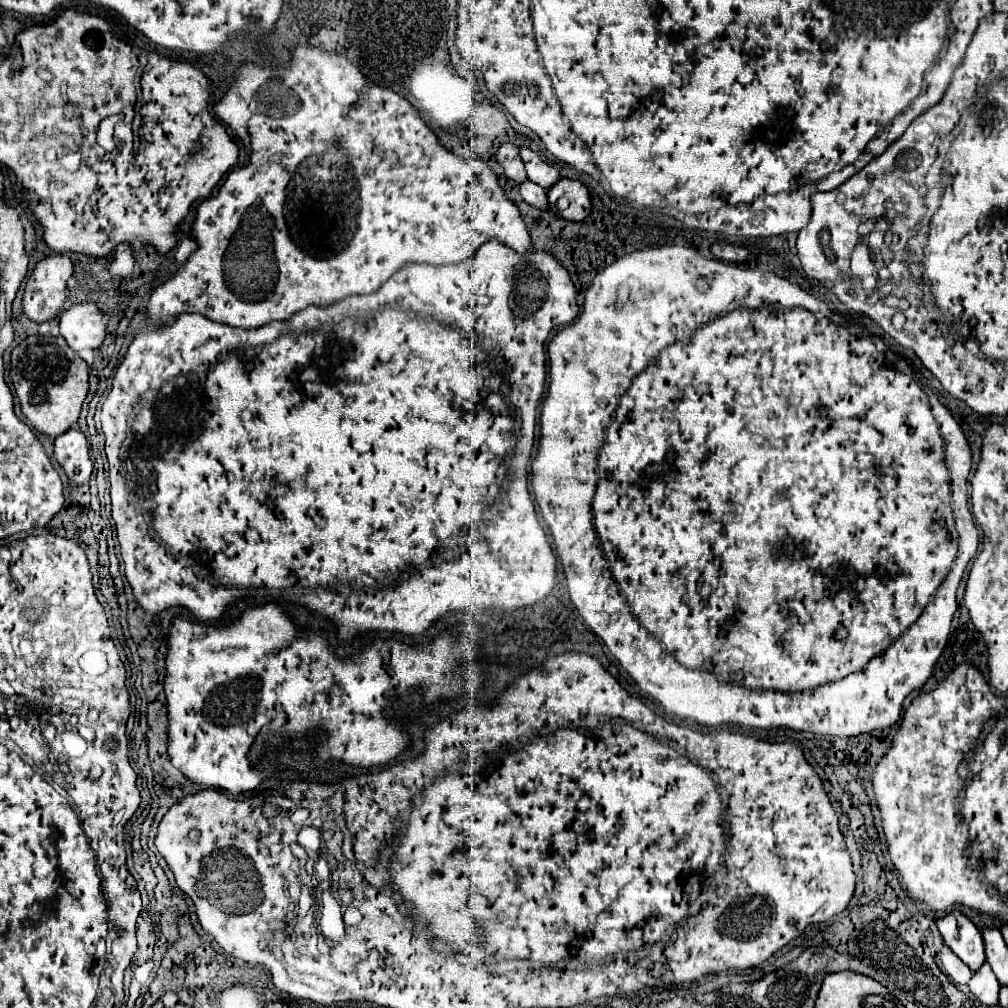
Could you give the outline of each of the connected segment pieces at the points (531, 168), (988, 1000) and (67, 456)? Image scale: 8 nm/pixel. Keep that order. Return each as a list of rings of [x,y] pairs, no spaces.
[[[519,147],[519,155],[521,155],[521,161],[525,163],[527,177],[537,185],[541,185],[543,189],[549,189],[553,183],[559,181],[559,171],[549,163],[545,163],[533,149]]]
[[[985,963],[981,967],[981,971],[973,973],[971,981],[969,981],[969,989],[971,993],[987,1007],[995,1007],[997,1005],[997,991],[1001,989],[997,977],[993,975],[989,963]]]
[[[69,429],[55,439],[55,459],[63,467],[69,481],[85,485],[91,477],[93,463],[89,459],[87,439],[79,429]]]

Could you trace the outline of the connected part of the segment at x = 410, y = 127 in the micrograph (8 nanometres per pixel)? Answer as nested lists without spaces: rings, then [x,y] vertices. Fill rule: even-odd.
[[[297,47],[295,53],[293,53],[291,63],[287,67],[243,65],[239,69],[237,81],[229,87],[227,95],[221,101],[217,101],[215,113],[217,113],[217,117],[221,121],[225,121],[233,132],[235,132],[237,138],[238,129],[247,125],[250,139],[249,144],[243,145],[247,154],[249,154],[249,163],[239,163],[239,168],[237,164],[229,171],[227,181],[221,185],[219,193],[213,195],[211,199],[205,199],[199,205],[197,219],[193,223],[193,237],[199,241],[199,249],[189,257],[189,261],[167,283],[163,283],[157,291],[153,291],[153,295],[149,299],[147,313],[151,317],[151,325],[155,325],[155,327],[159,327],[163,323],[171,323],[173,317],[179,315],[179,313],[201,313],[201,315],[205,315],[205,317],[209,317],[213,321],[221,321],[221,323],[227,323],[227,325],[233,325],[233,327],[253,329],[253,327],[265,325],[269,321],[285,321],[295,311],[305,309],[311,303],[313,305],[329,305],[329,303],[335,303],[335,301],[339,301],[339,299],[347,297],[347,295],[353,295],[353,293],[357,293],[357,295],[361,295],[361,293],[373,293],[375,289],[381,287],[381,283],[385,283],[393,273],[397,273],[409,261],[411,263],[433,263],[433,265],[459,263],[459,261],[471,257],[477,251],[477,247],[481,247],[485,241],[489,241],[493,237],[499,237],[507,247],[513,247],[515,251],[527,251],[527,249],[531,249],[531,237],[529,237],[529,233],[525,229],[523,217],[521,217],[519,209],[505,197],[503,189],[497,183],[497,175],[483,161],[479,161],[479,159],[471,159],[471,163],[469,163],[469,161],[463,161],[463,159],[455,157],[451,151],[447,151],[439,143],[439,139],[435,137],[435,133],[423,123],[423,119],[417,115],[417,111],[411,107],[409,101],[405,101],[403,97],[399,97],[391,89],[381,89],[381,87],[369,85],[367,79],[363,77],[363,73],[359,71],[359,67],[355,67],[355,63],[351,63],[349,59],[345,59],[345,57],[337,55],[337,53],[327,53],[327,51],[317,49],[317,47]],[[283,197],[285,197],[285,223],[287,223],[287,229],[289,229],[289,235],[291,237],[285,233],[285,223],[283,223]],[[351,229],[357,229],[357,235],[352,237],[353,245],[351,245],[351,249],[353,249],[353,253],[349,249],[347,249],[347,252],[342,250],[338,253],[320,256],[309,255],[306,252],[335,251],[335,245],[339,241],[343,241],[343,231],[351,231]]]

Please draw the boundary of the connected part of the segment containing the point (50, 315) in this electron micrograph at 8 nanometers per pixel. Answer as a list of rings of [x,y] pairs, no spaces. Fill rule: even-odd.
[[[49,255],[35,265],[23,293],[23,313],[45,323],[57,317],[67,299],[67,281],[73,275],[73,263],[67,255]]]

